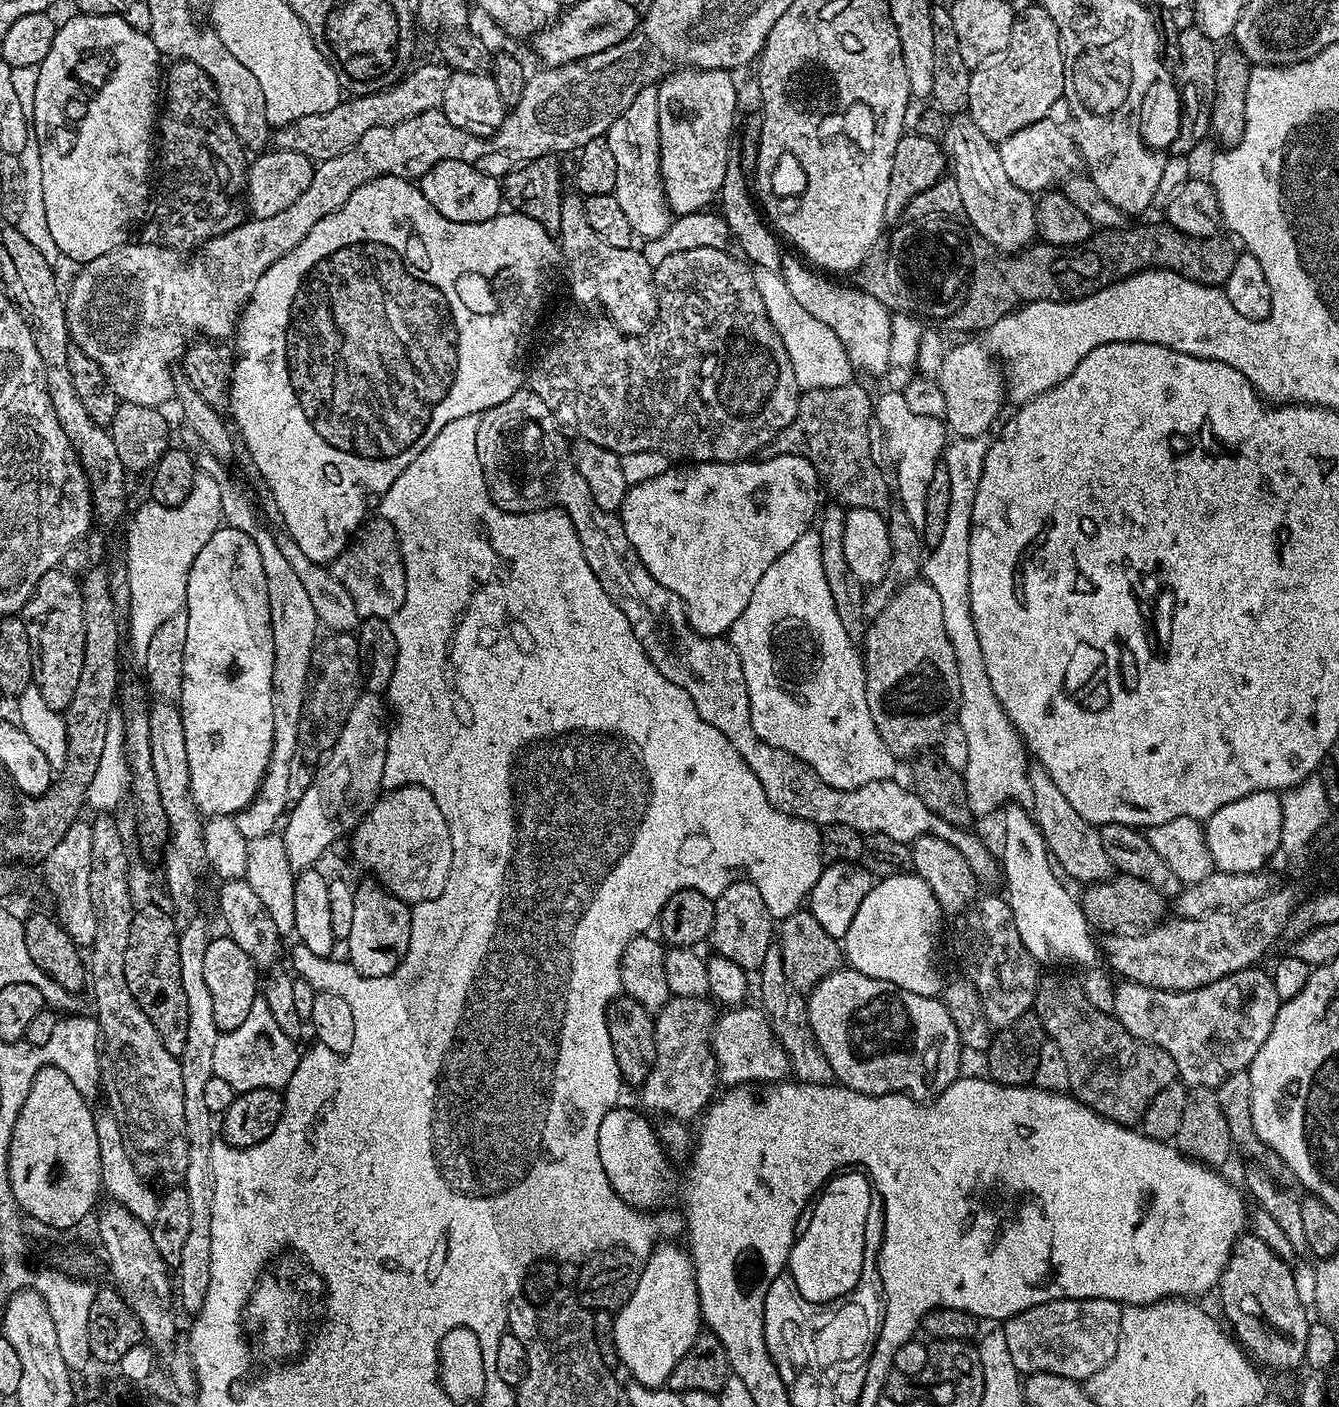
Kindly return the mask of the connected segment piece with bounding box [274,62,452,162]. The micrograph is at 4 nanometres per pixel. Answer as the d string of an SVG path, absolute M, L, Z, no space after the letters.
M443 62L418 64L402 76L398 83L385 88L382 92L356 94L360 96L354 97L353 100L341 99L340 104L334 106L334 110L310 114L306 118L298 118L289 124L279 125L274 132L275 147L282 152L292 150L294 154L306 154L306 158L313 162L329 160L338 158L338 154L353 148L358 138L366 134L366 130L374 130L378 126L394 126L423 112L437 111L437 101L443 96L444 87L450 82L452 72Z

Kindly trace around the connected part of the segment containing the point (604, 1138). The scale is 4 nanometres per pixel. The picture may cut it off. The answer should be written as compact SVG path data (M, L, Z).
M609 1107L606 1118L602 1118L602 1126L598 1126L598 1154L602 1158L602 1170L606 1170L606 1178L610 1178L610 1186L614 1186L618 1198L634 1208L652 1210L660 1196L660 1188L656 1184L663 1182L664 1171L669 1164L665 1148L657 1129L654 1126L652 1129L651 1122L647 1120L649 1117L643 1111L620 1107Z

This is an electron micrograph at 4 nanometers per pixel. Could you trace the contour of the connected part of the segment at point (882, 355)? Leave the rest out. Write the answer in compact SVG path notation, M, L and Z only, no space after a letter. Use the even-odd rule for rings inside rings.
M792 252L783 255L779 273L789 287L790 294L805 307L806 312L834 330L843 342L853 369L870 372L876 376L884 372L889 362L892 316L882 303L853 285L846 287L830 281L833 279L816 271Z

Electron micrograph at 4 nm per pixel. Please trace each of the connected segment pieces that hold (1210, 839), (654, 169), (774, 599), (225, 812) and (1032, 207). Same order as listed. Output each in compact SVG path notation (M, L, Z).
M1255 792L1222 806L1203 825L1212 863L1222 872L1258 872L1275 852L1281 851L1282 802L1280 792Z
M659 87L644 88L638 94L638 98L634 98L634 102L630 102L626 110L622 110L620 117L606 133L610 154L614 154L614 162L618 165L618 182L614 193L618 198L618 206L622 206L633 233L644 242L654 240L666 233L674 219L673 210L668 205L664 193L664 183L660 173L659 105Z
M819 531L804 532L802 538L798 538L798 542L794 542L794 546L790 546L790 550L786 550L786 554L779 556L774 562L774 566L770 566L770 570L766 570L766 574L762 574L758 586L754 586L754 594L750 594L750 602L746 602L746 610L742 610L738 622L734 622L730 633L730 642L742 662L742 674L746 678L746 690L750 702L752 729L754 734L758 734L758 738L762 738L762 742L766 742L778 750L786 750L790 754L794 754L794 758L806 762L806 766L815 770L818 778L822 778L830 786L841 788L847 792L858 786L866 786L870 782L891 780L897 775L895 772L898 758L888 749L886 742L882 742L882 738L878 734L878 726L874 726L874 718L870 718L870 706L866 706L864 657L857 641L852 640L850 635L846 634L845 627L842 626L841 619L838 618L838 613L834 608L830 589L826 584L825 571L822 568L822 546L820 545Z
M221 526L206 546L198 550L198 558L194 558L194 566L190 566L190 578L186 582L186 602L184 607L188 614L186 622L186 654L182 662L182 690L178 707L182 726L186 734L186 762L190 768L190 787L196 809L205 817L230 816L235 817L250 801L255 798L260 789L262 778L268 769L272 743L274 742L274 698L272 697L272 683L274 682L274 634L270 622L270 594L266 586L266 570L262 570L262 554L258 554L258 546L246 534L237 528Z
M956 114L947 123L950 172L956 175L954 185L959 189L966 218L972 223L974 233L986 238L986 242L993 244L999 252L1023 252L1037 239L1036 200L1010 182L1002 167L999 147L974 126L971 116Z

